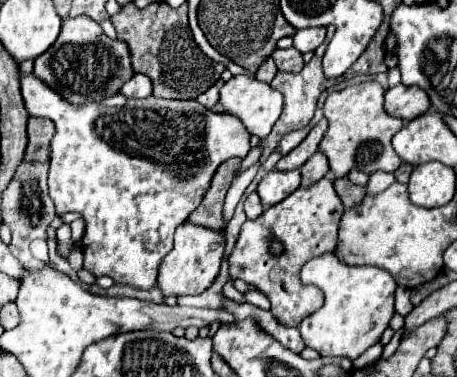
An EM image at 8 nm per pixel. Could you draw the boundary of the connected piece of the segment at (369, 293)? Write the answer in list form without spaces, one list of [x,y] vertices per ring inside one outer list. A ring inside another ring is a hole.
[[[327,253],[311,259],[301,269],[301,281],[305,285],[319,287],[325,293],[323,307],[313,315],[307,315],[307,319],[303,319],[299,325],[299,331],[307,345],[301,351],[305,359],[315,359],[315,351],[319,351],[319,355],[345,355],[349,359],[357,359],[367,347],[381,339],[381,333],[395,313],[393,293],[397,283],[391,273],[383,269],[347,267],[339,263],[335,253]]]

